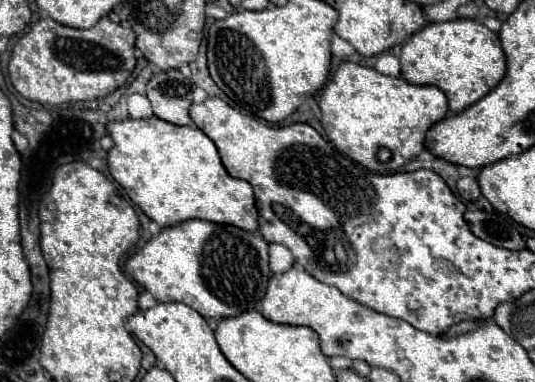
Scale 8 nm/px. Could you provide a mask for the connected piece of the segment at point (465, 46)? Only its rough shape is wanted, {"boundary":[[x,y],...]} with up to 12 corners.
{"boundary":[[473,19],[423,27],[403,79],[455,113],[505,75],[499,35]]}

